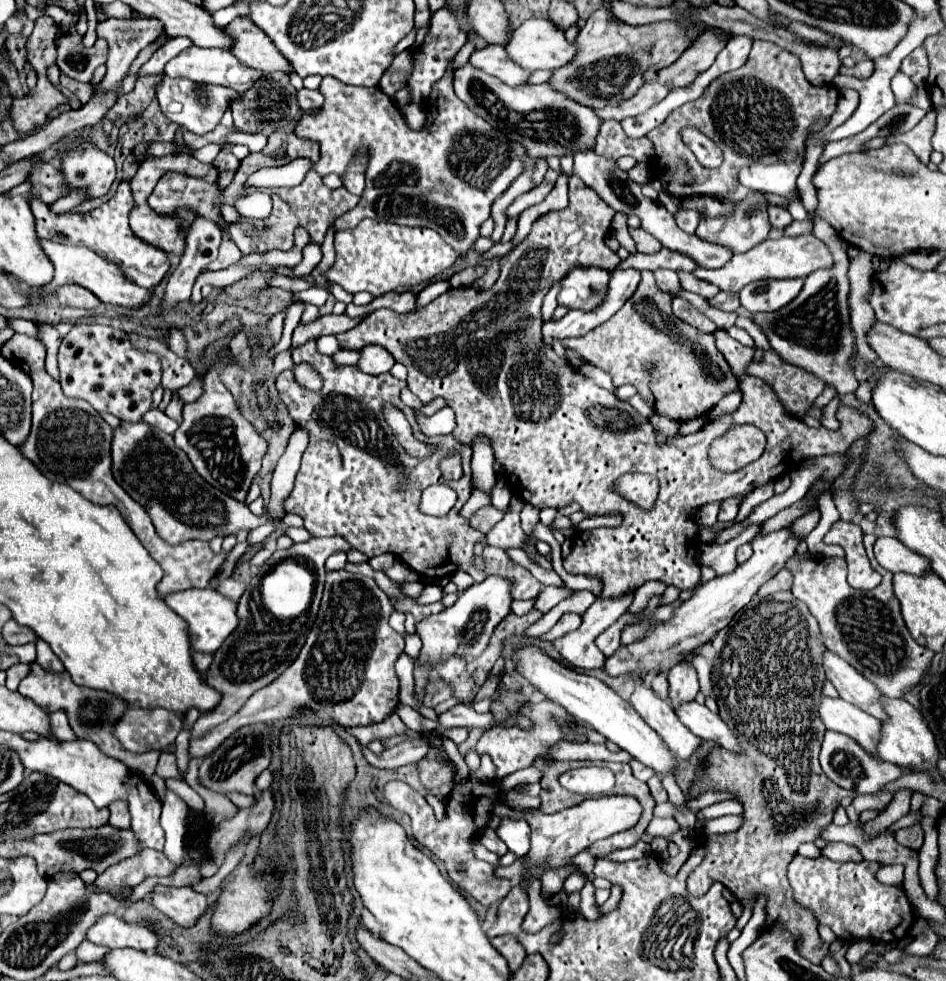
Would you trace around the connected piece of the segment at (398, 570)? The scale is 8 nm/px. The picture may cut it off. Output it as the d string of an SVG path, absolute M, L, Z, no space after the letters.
M396 562L386 574L396 582L416 582L416 580L420 580L420 574L412 572L412 568L408 568L404 562Z

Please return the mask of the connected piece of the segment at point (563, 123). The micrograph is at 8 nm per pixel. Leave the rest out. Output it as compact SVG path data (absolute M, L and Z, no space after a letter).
M464 64L462 68L456 70L454 92L464 104L468 104L468 108L472 108L472 112L496 124L496 128L500 128L500 132L504 132L510 140L524 144L526 154L530 158L538 156L562 158L594 148L602 124L602 120L596 116L594 110L570 100L568 96L556 92L548 84L508 86L496 80L496 76L476 70L470 64Z

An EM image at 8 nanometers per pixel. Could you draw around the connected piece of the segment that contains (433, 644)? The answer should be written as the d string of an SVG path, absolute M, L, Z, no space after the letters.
M490 574L490 576L486 576L484 582L472 584L464 592L460 592L454 606L444 608L440 614L432 614L432 616L424 618L422 622L418 622L416 634L422 638L422 644L424 644L422 652L420 652L420 660L430 662L434 666L436 662L440 662L446 656L456 654L456 652L464 658L480 656L480 652L486 648L486 644L494 632L494 626L498 626L498 622L512 612L510 610L510 604L512 604L510 588L512 588L510 580Z

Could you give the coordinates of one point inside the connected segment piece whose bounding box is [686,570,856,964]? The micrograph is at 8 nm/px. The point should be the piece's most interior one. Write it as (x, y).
(767, 676)

